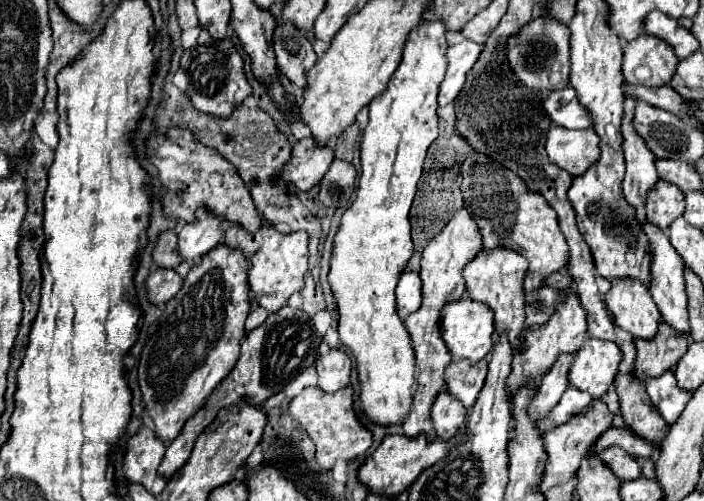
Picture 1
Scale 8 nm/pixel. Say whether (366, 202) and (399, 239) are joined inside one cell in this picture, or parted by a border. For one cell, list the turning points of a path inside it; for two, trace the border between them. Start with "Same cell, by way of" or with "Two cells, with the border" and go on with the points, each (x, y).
Same cell, by way of (380, 213), (397, 224)

